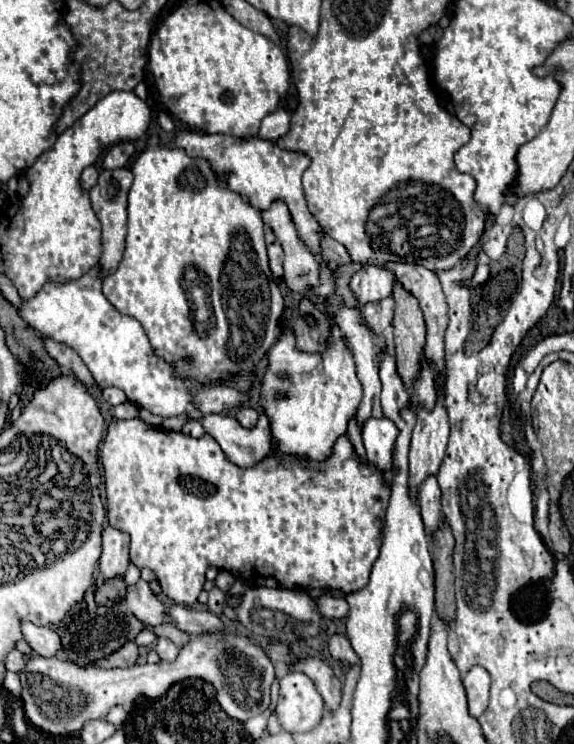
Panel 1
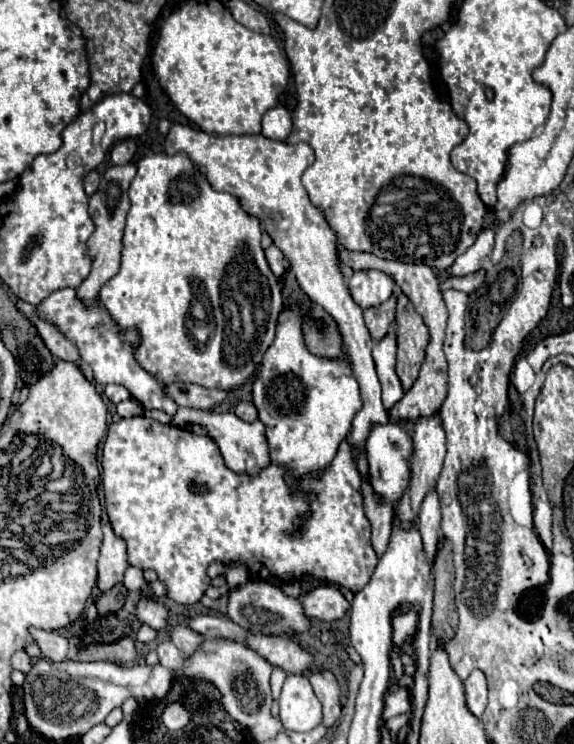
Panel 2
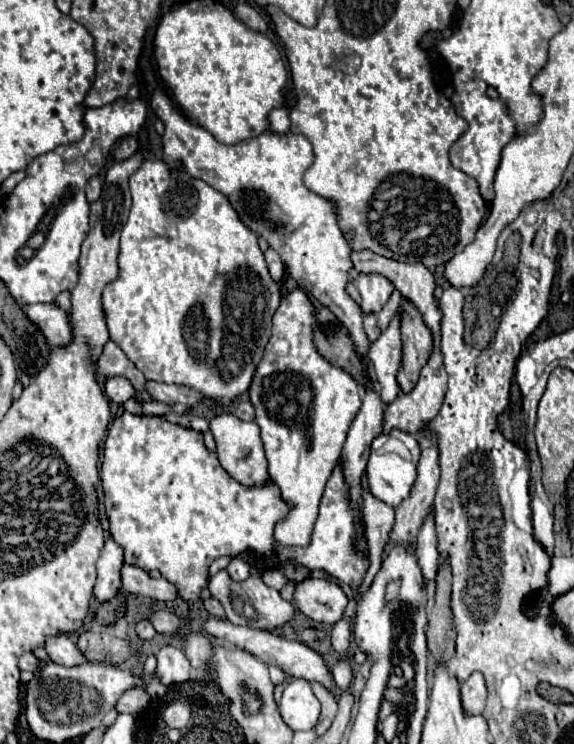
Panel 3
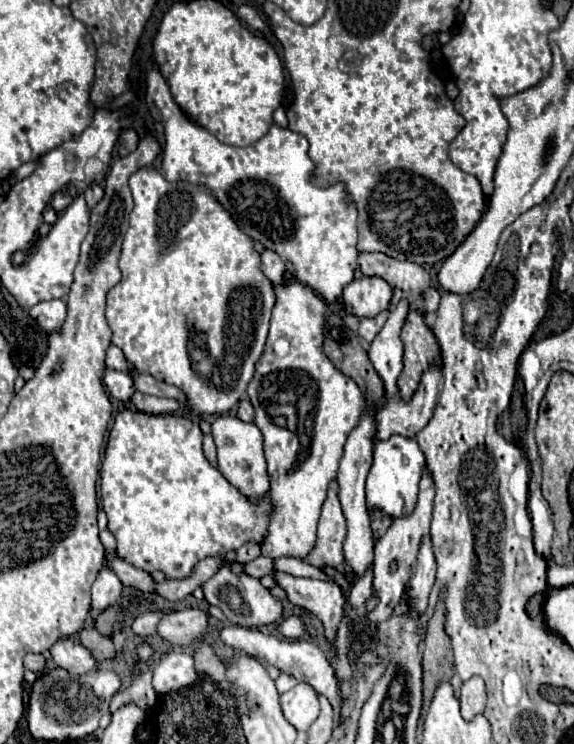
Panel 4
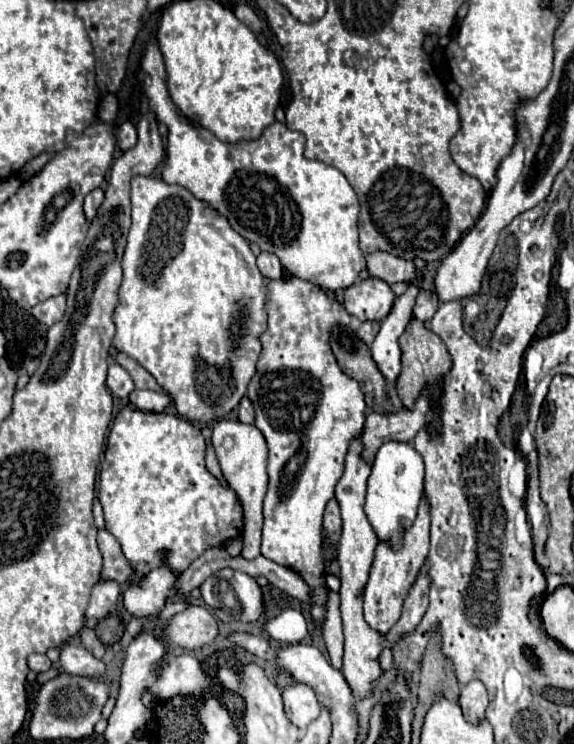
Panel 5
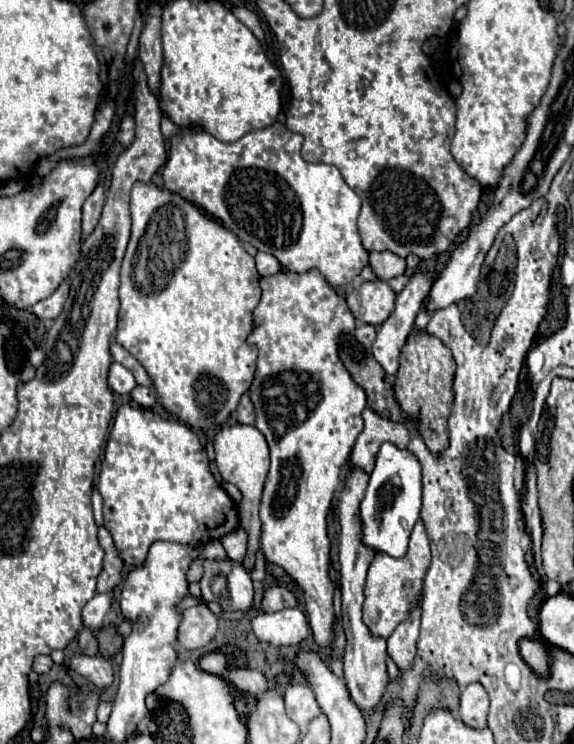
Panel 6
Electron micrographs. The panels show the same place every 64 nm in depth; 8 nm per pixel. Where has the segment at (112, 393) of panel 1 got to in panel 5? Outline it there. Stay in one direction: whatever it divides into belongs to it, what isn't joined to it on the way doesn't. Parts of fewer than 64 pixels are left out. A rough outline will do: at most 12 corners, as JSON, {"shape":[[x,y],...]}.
{"shape":[[116,362],[108,366],[106,386],[126,398],[134,390],[130,374]]}

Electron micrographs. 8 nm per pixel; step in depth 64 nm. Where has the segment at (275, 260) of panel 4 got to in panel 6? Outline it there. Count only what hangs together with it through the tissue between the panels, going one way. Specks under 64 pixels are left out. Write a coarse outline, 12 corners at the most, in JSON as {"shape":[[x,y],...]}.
{"shape":[[256,254],[260,276],[274,276],[282,270],[272,254]]}

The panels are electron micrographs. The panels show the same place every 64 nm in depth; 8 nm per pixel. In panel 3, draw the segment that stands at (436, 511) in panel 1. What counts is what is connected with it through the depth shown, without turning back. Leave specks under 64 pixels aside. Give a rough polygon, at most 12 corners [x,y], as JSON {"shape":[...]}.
{"shape":[[434,506],[416,540],[416,556],[430,584],[438,570]]}

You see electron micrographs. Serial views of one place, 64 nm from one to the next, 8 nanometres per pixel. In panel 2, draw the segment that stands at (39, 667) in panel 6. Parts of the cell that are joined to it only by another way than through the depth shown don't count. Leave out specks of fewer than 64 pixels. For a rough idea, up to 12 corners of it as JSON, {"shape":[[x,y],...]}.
{"shape":[[24,650],[14,652],[12,668],[28,672],[32,660]]}

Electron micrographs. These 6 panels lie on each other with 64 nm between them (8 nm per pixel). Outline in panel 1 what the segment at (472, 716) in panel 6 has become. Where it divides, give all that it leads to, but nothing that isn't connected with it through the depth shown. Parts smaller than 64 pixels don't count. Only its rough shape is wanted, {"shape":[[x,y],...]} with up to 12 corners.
{"shape":[[474,666],[462,678],[468,708],[478,718],[490,698],[490,674]]}

